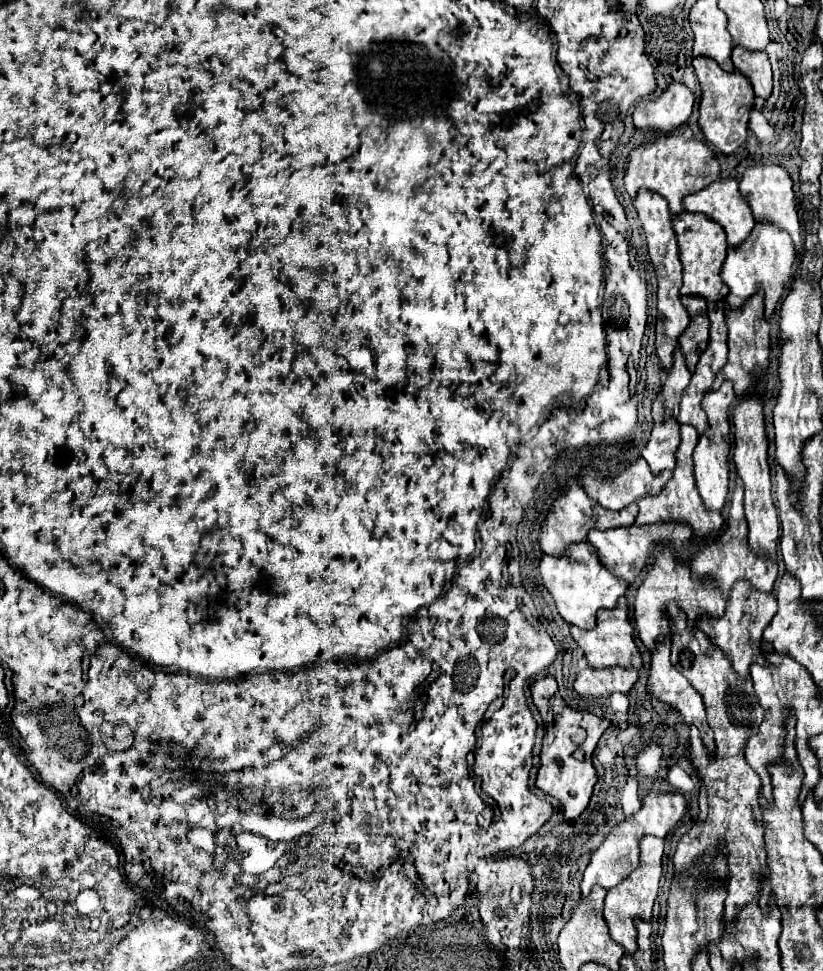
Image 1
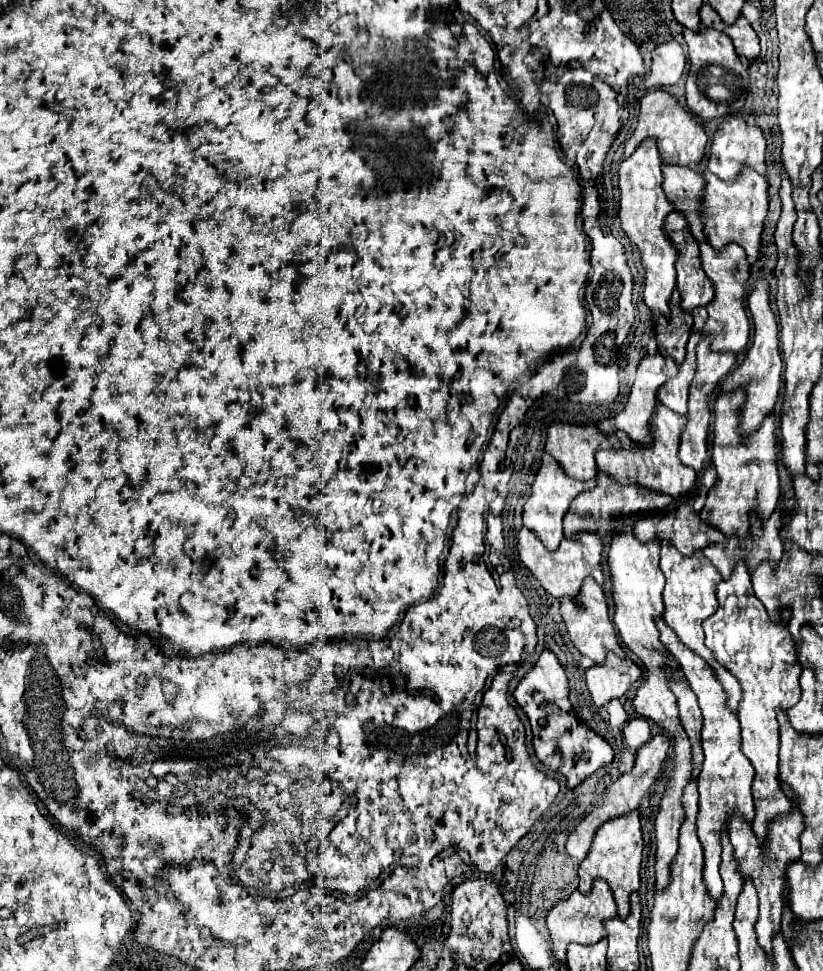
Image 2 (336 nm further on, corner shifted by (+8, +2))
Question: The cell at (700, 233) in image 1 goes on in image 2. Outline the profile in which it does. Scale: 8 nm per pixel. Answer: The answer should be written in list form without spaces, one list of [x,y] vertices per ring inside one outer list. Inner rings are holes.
[[[673,212],[667,218],[667,234],[679,250],[677,258],[677,290],[681,294],[681,306],[691,312],[697,306],[707,306],[713,300],[715,288],[701,268],[699,242],[687,232],[687,222],[681,214]]]

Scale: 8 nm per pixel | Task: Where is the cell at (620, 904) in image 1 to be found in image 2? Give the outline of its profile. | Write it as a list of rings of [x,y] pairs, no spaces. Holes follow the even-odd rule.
[[[631,812],[625,814],[621,818],[615,818],[611,822],[605,822],[595,838],[593,838],[593,846],[587,854],[587,858],[579,864],[579,892],[581,894],[589,894],[593,888],[593,882],[603,878],[613,896],[615,896],[615,904],[617,904],[617,916],[619,918],[627,918],[629,914],[629,896],[631,892],[639,890],[639,880],[641,880],[641,860],[643,860],[643,834],[641,834],[641,822],[639,822],[639,812]]]

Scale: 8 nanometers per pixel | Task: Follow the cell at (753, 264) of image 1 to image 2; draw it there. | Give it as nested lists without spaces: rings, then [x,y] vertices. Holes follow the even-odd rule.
[[[709,170],[703,172],[707,180],[705,188],[705,230],[707,230],[707,242],[715,248],[721,250],[723,246],[735,242],[745,248],[747,252],[747,262],[755,264],[759,258],[759,248],[761,248],[761,232],[763,232],[763,222],[767,216],[767,180],[761,174],[755,174],[755,170],[743,170],[735,182],[725,182],[715,178]]]

